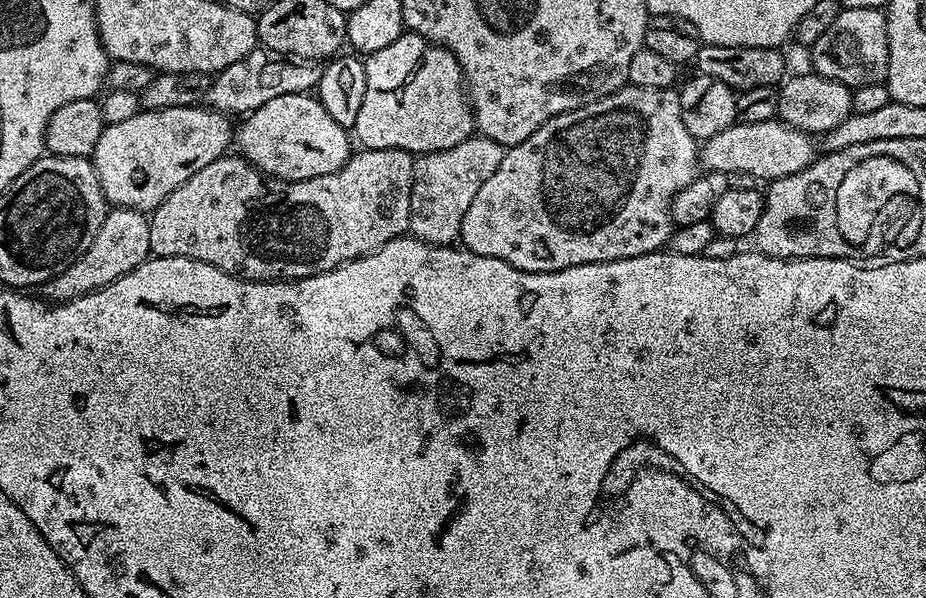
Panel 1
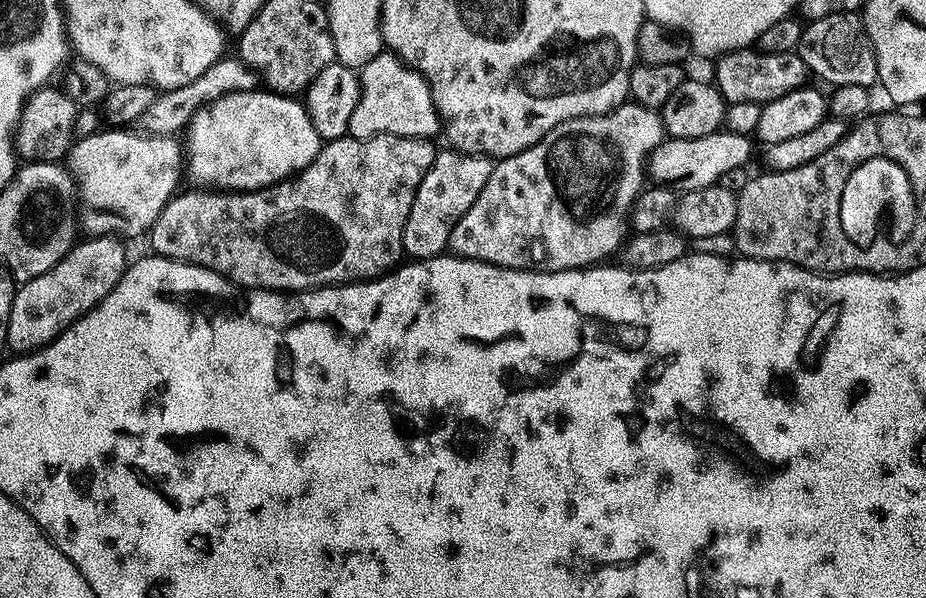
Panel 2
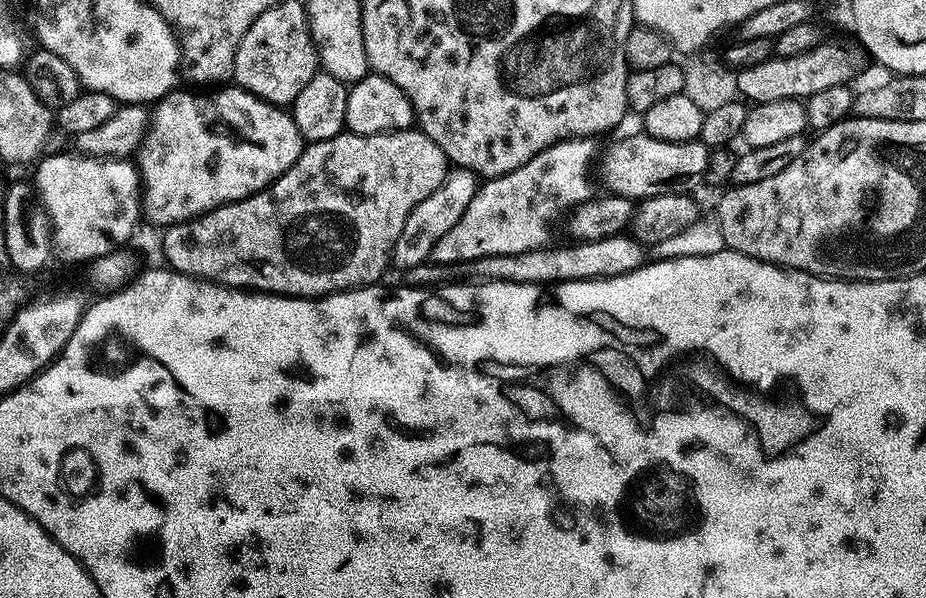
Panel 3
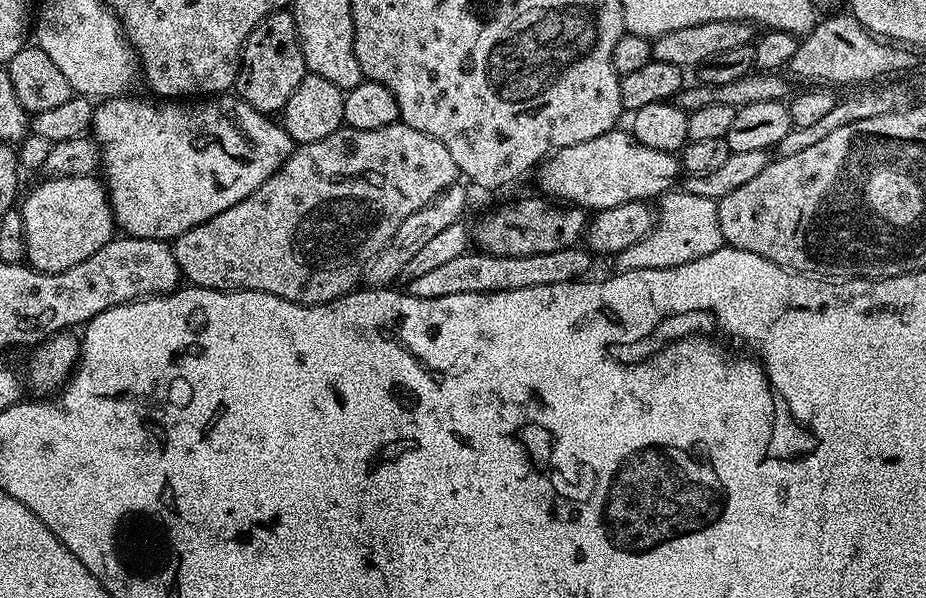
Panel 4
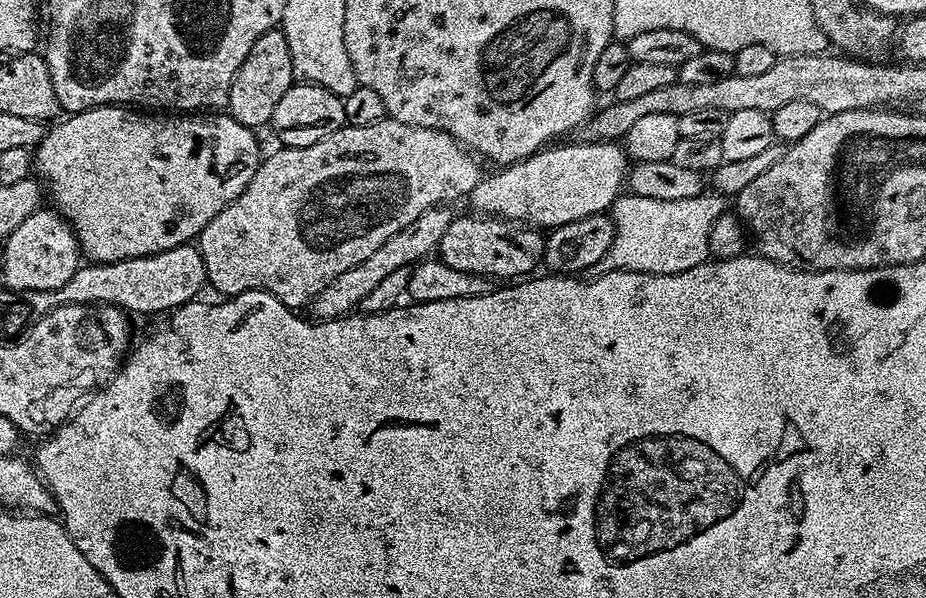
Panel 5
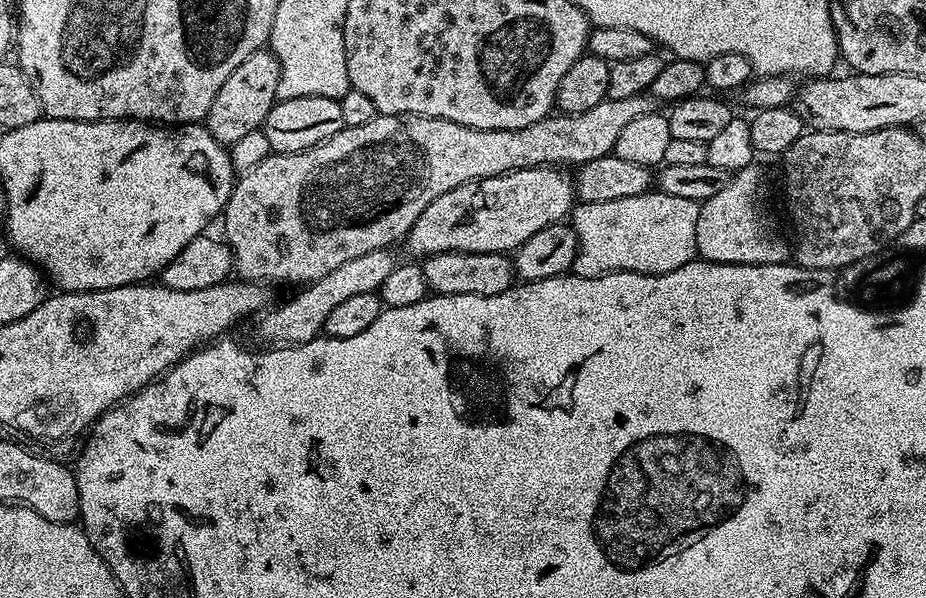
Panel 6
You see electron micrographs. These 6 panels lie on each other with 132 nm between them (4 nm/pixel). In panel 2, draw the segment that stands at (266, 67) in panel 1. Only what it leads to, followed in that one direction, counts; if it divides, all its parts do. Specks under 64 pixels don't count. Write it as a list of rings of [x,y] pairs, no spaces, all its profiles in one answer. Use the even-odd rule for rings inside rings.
[[[221,58],[214,66],[210,66],[210,70],[206,70],[206,74],[198,74],[198,78],[194,78],[194,82],[190,82],[186,86],[169,88],[157,95],[154,106],[150,106],[150,110],[146,110],[142,121],[143,129],[155,136],[176,136],[179,128],[187,129],[197,113],[216,101],[230,95],[257,91],[258,73],[255,69],[239,58],[228,59]]]

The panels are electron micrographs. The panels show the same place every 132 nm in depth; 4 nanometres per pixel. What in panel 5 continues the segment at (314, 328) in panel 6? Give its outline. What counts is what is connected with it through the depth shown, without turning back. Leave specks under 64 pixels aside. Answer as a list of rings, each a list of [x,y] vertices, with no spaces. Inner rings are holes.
[[[437,206],[418,214],[418,218],[414,218],[410,226],[402,226],[402,230],[394,234],[394,238],[386,238],[386,242],[382,242],[382,246],[378,246],[378,250],[374,250],[374,254],[366,258],[366,262],[350,266],[346,274],[338,274],[338,278],[334,278],[334,282],[330,282],[330,286],[326,286],[322,294],[313,298],[310,305],[311,315],[318,320],[336,320],[340,316],[355,313],[362,298],[366,298],[366,294],[371,294],[393,270],[412,268],[421,260],[431,257],[439,249],[442,234],[446,234],[454,218],[454,212],[450,209],[448,206]]]

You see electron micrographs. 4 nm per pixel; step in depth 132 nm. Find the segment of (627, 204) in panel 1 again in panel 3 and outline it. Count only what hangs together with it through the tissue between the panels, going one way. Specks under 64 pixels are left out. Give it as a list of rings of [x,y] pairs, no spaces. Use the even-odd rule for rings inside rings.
[[[574,136],[571,140],[559,140],[557,144],[551,144],[546,150],[542,150],[534,158],[530,158],[530,162],[518,166],[518,170],[510,170],[510,174],[502,174],[501,176],[493,176],[485,179],[483,183],[477,187],[474,199],[470,202],[466,214],[462,214],[462,218],[458,218],[458,222],[454,222],[454,227],[450,229],[447,234],[442,234],[442,238],[438,238],[438,246],[434,246],[430,257],[431,263],[455,266],[455,264],[468,264],[471,260],[473,260],[473,262],[479,262],[491,256],[517,256],[523,252],[536,251],[539,248],[549,247],[551,240],[548,239],[552,236],[552,223],[554,223],[563,212],[566,212],[566,214],[571,213],[573,209],[579,207],[580,204],[593,199],[592,180],[588,177],[588,171],[591,170],[592,159],[596,156],[596,143],[597,141],[595,139],[582,136]]]

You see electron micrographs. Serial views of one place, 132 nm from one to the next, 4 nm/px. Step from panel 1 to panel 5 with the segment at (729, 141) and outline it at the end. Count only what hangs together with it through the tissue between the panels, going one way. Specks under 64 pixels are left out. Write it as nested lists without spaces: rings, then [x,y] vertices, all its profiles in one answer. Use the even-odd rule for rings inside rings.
[[[568,142],[545,146],[533,156],[501,167],[493,176],[477,180],[470,194],[470,201],[476,207],[473,209],[540,230],[551,230],[595,212],[607,213],[628,179],[630,160],[623,147],[616,142],[564,143]]]

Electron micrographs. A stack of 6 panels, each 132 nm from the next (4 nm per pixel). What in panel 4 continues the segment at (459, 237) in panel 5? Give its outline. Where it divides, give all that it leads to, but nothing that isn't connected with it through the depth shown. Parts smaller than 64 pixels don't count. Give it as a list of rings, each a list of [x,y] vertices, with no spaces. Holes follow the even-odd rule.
[[[548,198],[540,200],[516,200],[513,204],[504,204],[497,212],[488,212],[474,228],[474,244],[479,251],[499,256],[525,256],[526,254],[554,254],[554,250],[566,250],[577,247],[585,235],[589,213],[576,204],[556,203]]]

